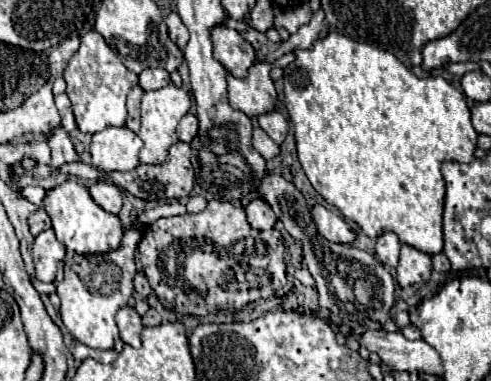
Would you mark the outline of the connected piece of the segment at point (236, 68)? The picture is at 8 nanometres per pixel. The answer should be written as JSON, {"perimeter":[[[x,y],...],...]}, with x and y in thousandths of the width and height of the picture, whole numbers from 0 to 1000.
{"perimeter":[[[446,66],[430,87],[438,155],[479,202],[499,202],[507,176],[519,171],[519,129],[479,76]]]}

